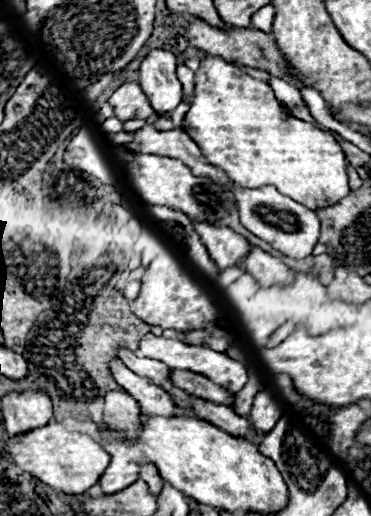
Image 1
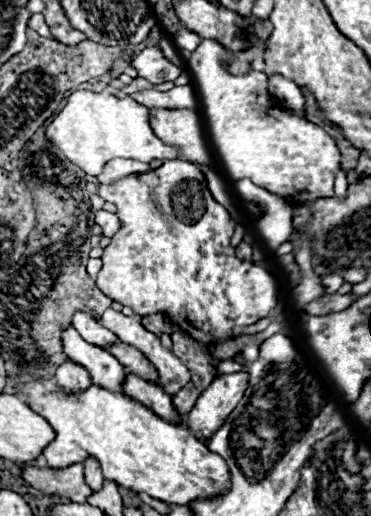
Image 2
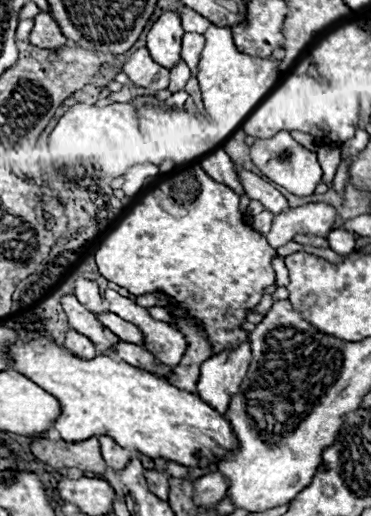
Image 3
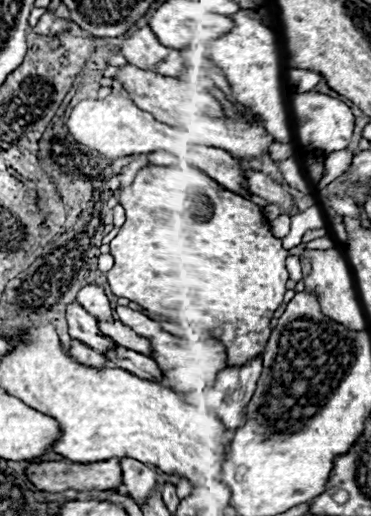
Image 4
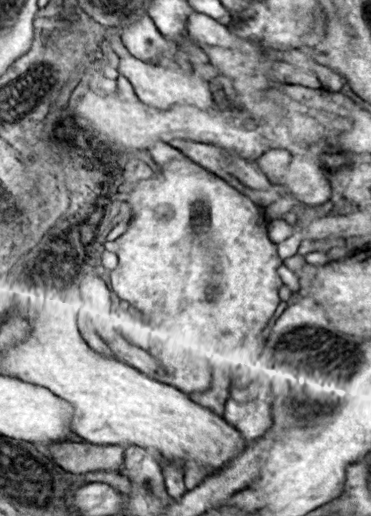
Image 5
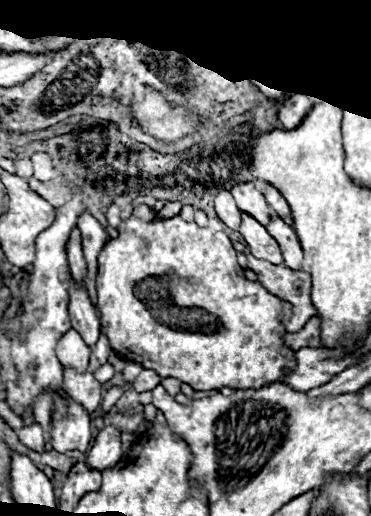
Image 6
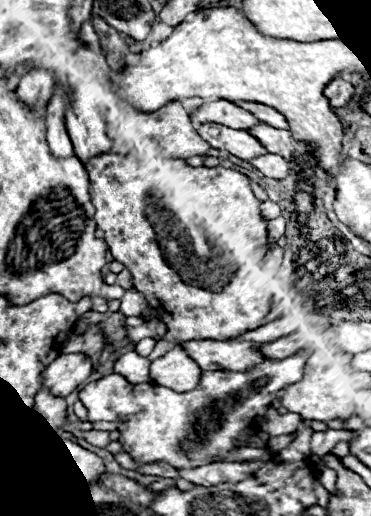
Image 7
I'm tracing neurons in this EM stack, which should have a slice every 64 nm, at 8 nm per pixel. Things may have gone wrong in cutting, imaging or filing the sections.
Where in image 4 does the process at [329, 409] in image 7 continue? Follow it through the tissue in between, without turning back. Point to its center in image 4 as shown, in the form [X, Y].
[179, 104]

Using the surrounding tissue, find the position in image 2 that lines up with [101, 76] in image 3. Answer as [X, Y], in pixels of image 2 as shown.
[106, 68]

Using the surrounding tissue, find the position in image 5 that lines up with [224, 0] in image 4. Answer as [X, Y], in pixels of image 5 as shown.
[219, 6]

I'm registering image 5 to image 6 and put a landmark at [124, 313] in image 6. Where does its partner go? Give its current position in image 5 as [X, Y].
[227, 208]

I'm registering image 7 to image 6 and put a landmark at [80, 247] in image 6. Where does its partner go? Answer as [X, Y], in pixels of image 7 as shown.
[277, 341]

